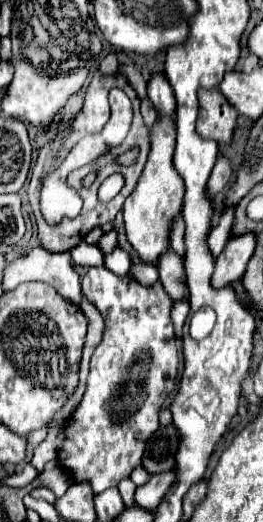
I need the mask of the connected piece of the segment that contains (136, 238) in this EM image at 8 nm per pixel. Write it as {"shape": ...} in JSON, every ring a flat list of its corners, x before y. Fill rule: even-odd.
{"shape":[[155,121,151,131,151,149,145,163,145,169,139,177,139,183,135,191,127,197,123,205,123,217,125,217,125,233,127,241,133,245,133,249,141,255,145,263,157,263,159,255,169,249,169,231,173,219,183,209,183,195,185,185,179,177,177,169,173,167,173,149,175,149,175,121]]}

